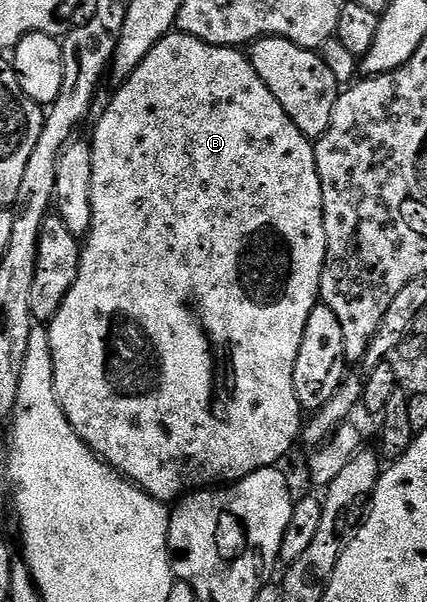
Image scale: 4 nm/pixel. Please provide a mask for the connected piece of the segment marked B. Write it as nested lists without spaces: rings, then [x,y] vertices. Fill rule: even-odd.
[[[174,31],[164,37],[158,45],[139,63],[139,67],[126,81],[120,82],[117,94],[109,101],[97,130],[91,136],[93,146],[93,174],[91,175],[91,195],[93,196],[93,228],[89,230],[89,236],[84,242],[81,251],[81,266],[79,275],[67,291],[67,299],[63,299],[63,307],[48,322],[49,342],[51,343],[51,355],[53,356],[53,382],[55,383],[55,395],[59,399],[61,409],[67,415],[71,427],[83,439],[83,443],[92,453],[96,453],[105,464],[116,469],[122,477],[139,486],[144,493],[149,493],[157,501],[166,503],[176,502],[178,499],[202,489],[220,486],[222,483],[242,481],[247,475],[251,475],[260,469],[268,469],[278,464],[280,457],[289,453],[293,444],[298,444],[303,428],[303,410],[299,399],[295,395],[293,386],[293,368],[299,351],[301,336],[305,330],[307,315],[318,305],[321,296],[321,272],[325,266],[325,252],[327,251],[327,235],[325,234],[325,216],[323,215],[323,191],[321,180],[317,170],[317,154],[315,145],[310,138],[305,137],[299,131],[299,127],[289,118],[287,111],[271,95],[267,83],[259,79],[255,67],[248,56],[240,48],[226,47],[224,45],[208,45],[191,35],[180,31]]]

